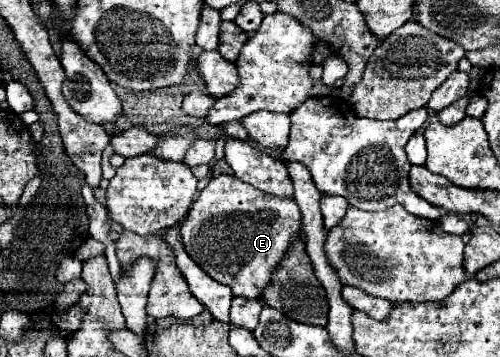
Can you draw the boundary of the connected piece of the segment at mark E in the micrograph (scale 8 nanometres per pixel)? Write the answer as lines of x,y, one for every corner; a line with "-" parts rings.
221,174
211,178
209,184
199,192
199,198
193,202
187,218
181,222
181,238
187,248
187,254
217,282
229,286
235,296
243,298
261,298
263,290
271,284
271,274
285,258
295,238
303,238
301,212
297,202
287,196
269,196
253,188
251,184
241,182
237,176

